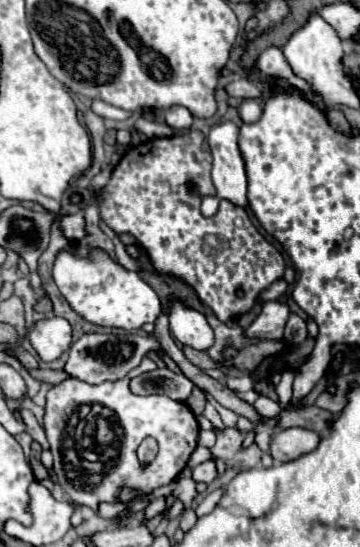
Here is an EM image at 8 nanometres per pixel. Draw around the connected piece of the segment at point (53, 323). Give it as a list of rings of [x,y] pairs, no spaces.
[[[63,317],[41,319],[29,329],[29,341],[39,359],[53,361],[71,345],[71,325]]]

